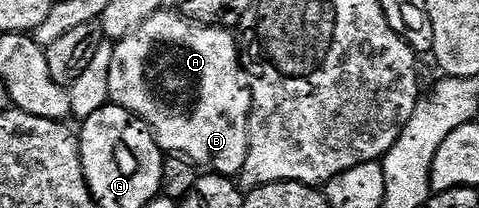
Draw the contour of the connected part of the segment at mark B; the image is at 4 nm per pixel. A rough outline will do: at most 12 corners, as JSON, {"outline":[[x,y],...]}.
{"outline":[[108,94],[161,137],[157,149],[221,177],[248,149],[251,95],[200,95],[169,113],[150,95]]}

